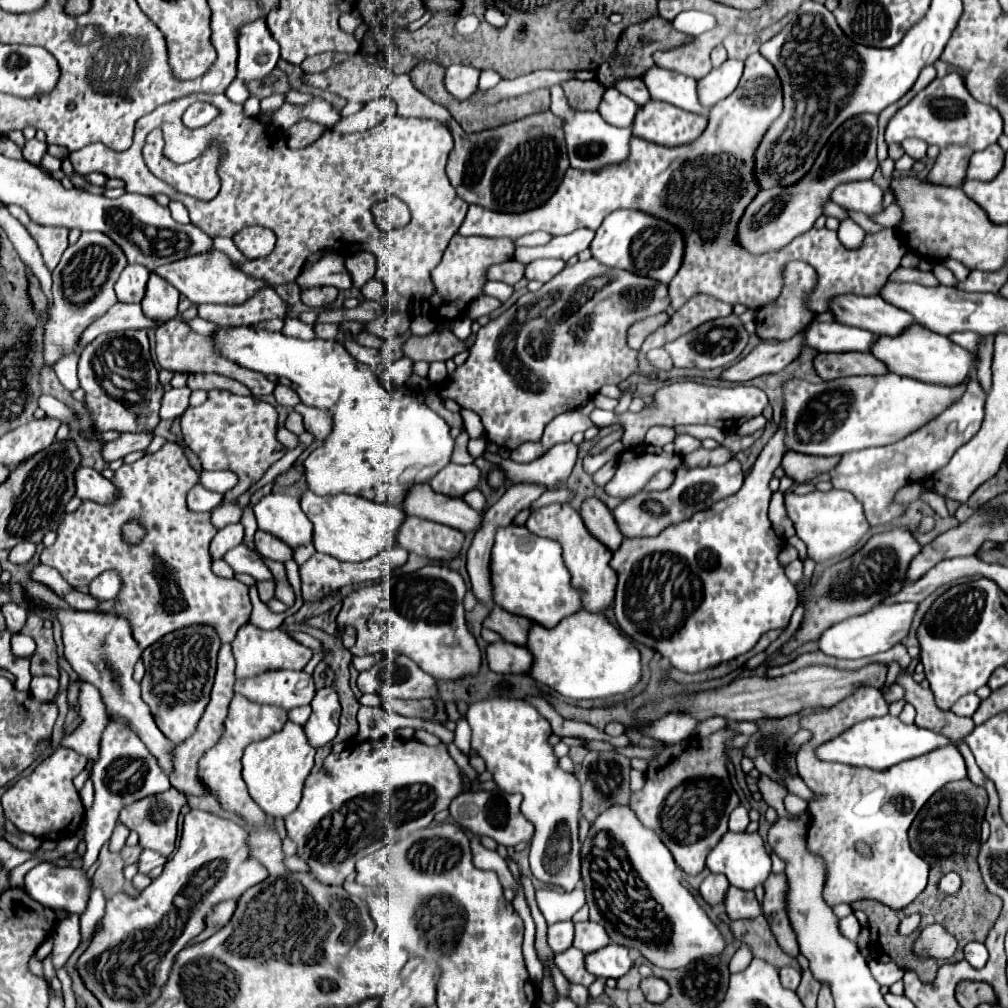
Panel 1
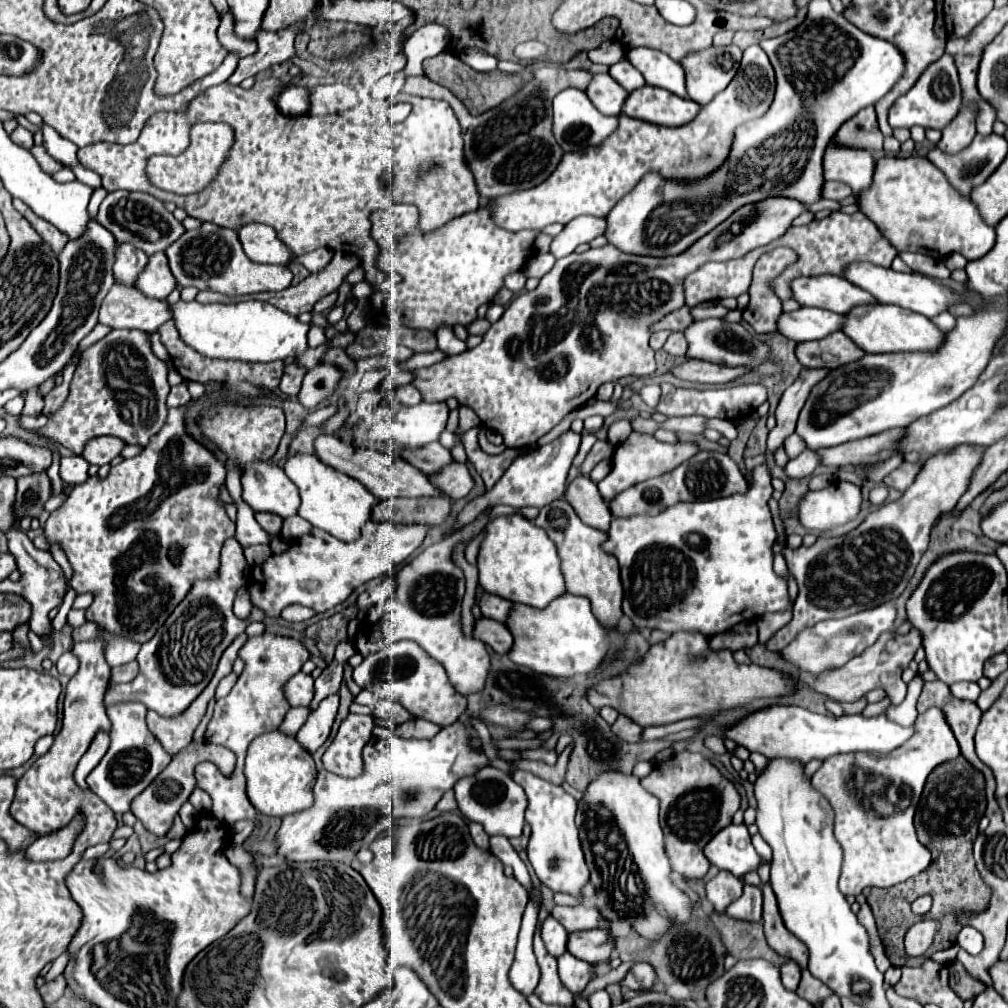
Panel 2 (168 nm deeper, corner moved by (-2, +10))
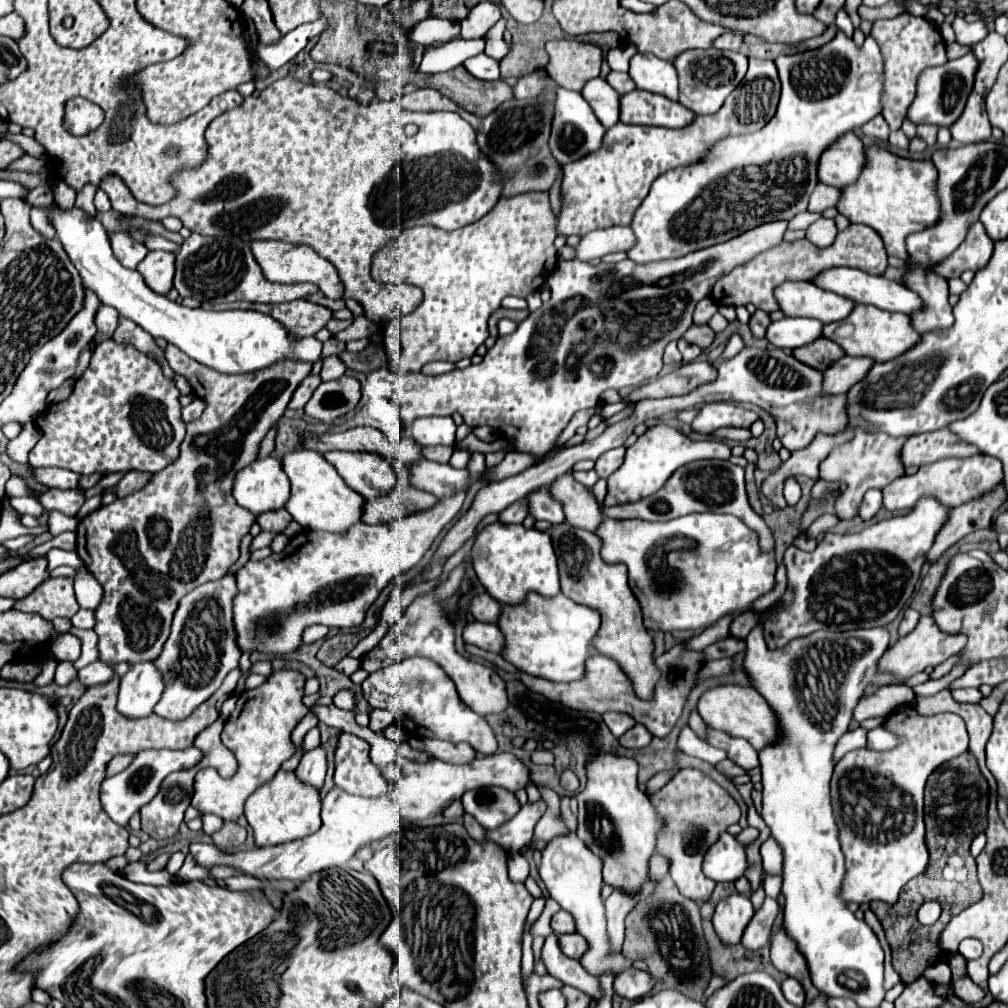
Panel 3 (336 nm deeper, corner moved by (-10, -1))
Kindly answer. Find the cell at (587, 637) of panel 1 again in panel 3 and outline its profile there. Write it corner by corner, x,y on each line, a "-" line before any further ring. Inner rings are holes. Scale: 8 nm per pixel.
532,593
522,607
502,607
502,621
498,621
498,627
506,637
502,657
508,663
540,679
570,683
584,677
586,659
594,655
592,639
600,629
600,613
574,603
562,593
554,599
542,599

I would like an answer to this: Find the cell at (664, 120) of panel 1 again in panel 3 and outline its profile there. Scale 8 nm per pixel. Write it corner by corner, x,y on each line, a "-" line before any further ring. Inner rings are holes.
636,89
630,95
622,95
622,123
682,129
688,127
694,119
696,113
662,95
654,95
642,89

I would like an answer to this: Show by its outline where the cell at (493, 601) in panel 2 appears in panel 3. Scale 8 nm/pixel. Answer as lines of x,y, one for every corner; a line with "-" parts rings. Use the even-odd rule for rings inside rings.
484,593
484,595
478,595
478,597
472,599
470,611
478,621
498,623
500,613
502,613
502,605
496,599
492,599
488,593

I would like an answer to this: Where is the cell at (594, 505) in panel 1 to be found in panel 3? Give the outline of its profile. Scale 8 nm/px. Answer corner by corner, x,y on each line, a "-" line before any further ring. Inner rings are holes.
572,475
558,477
552,483
552,493
564,503
564,515
570,525
594,533
604,521
602,505
596,501
592,491

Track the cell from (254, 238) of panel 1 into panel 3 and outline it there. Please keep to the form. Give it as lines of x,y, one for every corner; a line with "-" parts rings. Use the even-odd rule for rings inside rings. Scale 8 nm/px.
252,241
252,253
254,253
258,265
262,267
262,273
266,275
266,279
270,279
274,283
312,281
330,299
340,299
344,295
344,287
342,287
336,267
330,261
322,259
314,249
310,249
306,245
290,245
284,241

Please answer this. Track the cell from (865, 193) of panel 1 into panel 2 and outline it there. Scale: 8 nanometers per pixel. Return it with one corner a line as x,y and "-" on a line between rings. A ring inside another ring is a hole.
826,148
824,180
838,180
860,192
870,186
874,174
874,156
858,148

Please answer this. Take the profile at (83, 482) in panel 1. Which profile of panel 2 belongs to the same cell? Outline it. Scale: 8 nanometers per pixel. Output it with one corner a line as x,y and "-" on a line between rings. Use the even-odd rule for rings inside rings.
82,456
60,458
60,478
66,484
82,484
88,478
90,464

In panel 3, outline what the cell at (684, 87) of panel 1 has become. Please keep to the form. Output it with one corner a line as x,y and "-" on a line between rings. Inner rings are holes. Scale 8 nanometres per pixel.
636,53
628,73
638,89
678,101
678,73
670,61
662,61
656,55

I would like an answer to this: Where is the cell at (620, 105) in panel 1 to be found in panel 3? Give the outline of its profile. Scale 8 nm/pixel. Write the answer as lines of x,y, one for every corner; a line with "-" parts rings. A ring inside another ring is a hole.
590,79
590,83
586,83
582,89
582,95
590,107
594,107
594,113
606,129
614,127
620,121
620,93
604,79

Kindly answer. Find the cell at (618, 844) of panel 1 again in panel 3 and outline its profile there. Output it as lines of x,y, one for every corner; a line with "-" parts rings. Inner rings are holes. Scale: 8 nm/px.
598,755
598,759
592,759
588,763
588,785
582,793
576,795
580,813
578,813
578,837
586,843
586,847
602,859
602,875
604,883
612,885
614,889
622,889
624,893
636,897
644,891
644,887
650,883
650,859
658,853
656,841
658,833
664,829
664,819
658,815
656,807
650,803
648,795
638,789
636,781
638,765
634,759
616,757
616,755

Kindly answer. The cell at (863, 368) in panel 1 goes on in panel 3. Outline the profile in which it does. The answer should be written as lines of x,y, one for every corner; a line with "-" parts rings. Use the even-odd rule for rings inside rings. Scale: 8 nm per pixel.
826,337
816,339
806,347
794,349
794,357
816,371
826,371
826,367
830,367
834,361
842,359
844,355
846,355
844,349

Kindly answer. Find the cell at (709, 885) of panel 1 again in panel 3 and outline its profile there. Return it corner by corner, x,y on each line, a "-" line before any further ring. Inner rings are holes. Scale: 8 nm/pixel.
732,893
730,897
722,899
716,905
712,923
714,923
718,937
724,943
740,943
742,931
748,925
748,921
752,919
752,915
754,915
754,907
752,907
752,901
748,899
748,895

